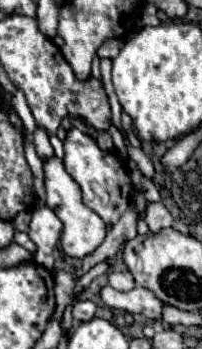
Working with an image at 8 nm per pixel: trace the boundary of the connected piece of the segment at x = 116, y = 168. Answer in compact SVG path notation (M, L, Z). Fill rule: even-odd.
M77 128L69 130L67 132L67 140L65 140L65 158L63 158L63 164L65 164L65 170L69 172L69 176L79 184L81 188L81 196L83 196L83 202L85 206L89 206L97 216L101 216L101 220L107 224L107 226L113 226L121 214L127 210L127 204L129 204L129 196L131 196L131 184L125 182L125 168L123 168L123 162L115 156L115 154L105 154L97 142L79 132ZM91 182L97 182L101 186L107 188L109 196L111 196L111 204L109 206L101 206L101 200L97 198L97 194L89 188Z

